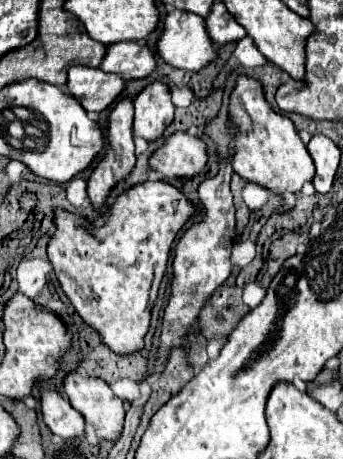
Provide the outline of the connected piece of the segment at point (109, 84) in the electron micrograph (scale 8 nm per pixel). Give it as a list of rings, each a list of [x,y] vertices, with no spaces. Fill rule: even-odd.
[[[72,66],[68,70],[66,90],[84,106],[84,110],[100,112],[124,90],[124,80],[120,74],[106,74],[100,68]]]

